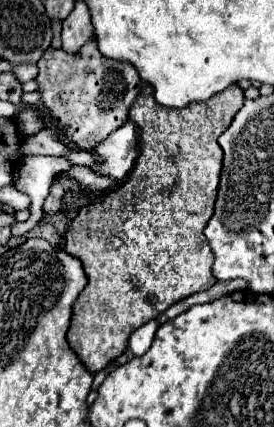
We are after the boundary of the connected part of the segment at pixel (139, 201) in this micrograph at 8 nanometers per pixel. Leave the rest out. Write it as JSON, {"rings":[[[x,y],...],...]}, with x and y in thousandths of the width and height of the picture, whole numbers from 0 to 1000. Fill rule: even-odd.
{"rings":[[[540,197],[511,211],[467,267],[511,304],[511,356],[489,393],[460,422],[445,422],[445,436],[372,454],[358,468],[299,487],[234,548],[234,585],[299,614],[321,646],[321,665],[270,712],[263,763],[248,773],[255,815],[285,829],[321,871],[343,876],[387,867],[401,848],[445,834],[467,815],[467,792],[496,768],[577,745],[628,712],[693,689],[759,679],[788,665],[774,642],[781,600],[745,553],[745,534],[781,501],[810,393],[810,347],[788,328],[839,295],[883,244],[891,215],[869,197],[832,201],[752,239],[708,239],[664,258],[577,244],[562,206]]]}

